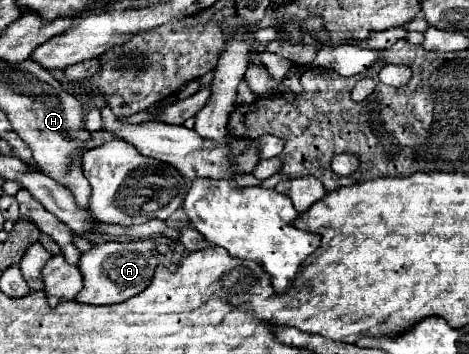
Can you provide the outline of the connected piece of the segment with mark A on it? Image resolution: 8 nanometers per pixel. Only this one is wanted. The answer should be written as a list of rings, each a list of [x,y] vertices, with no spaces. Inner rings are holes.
[[[148,238],[148,240],[136,240],[136,242],[102,242],[94,246],[92,250],[84,252],[78,268],[84,276],[84,288],[74,298],[82,304],[94,304],[94,306],[106,306],[106,304],[118,304],[134,296],[136,292],[142,292],[148,288],[154,270],[158,266],[158,260],[150,254],[154,246],[166,244],[166,238]]]

